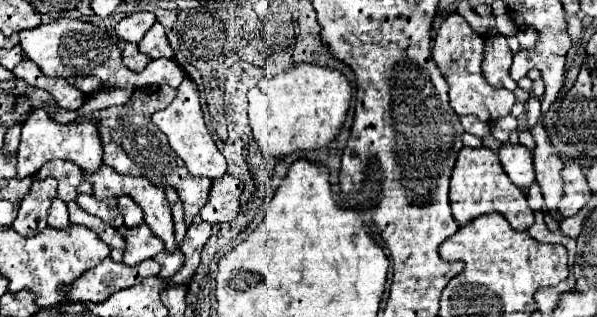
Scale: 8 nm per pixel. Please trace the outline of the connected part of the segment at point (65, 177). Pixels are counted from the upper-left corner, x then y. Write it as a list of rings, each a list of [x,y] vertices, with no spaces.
[[[50,160],[40,168],[36,176],[54,176],[58,180],[58,198],[64,202],[76,200],[76,196],[82,192],[92,192],[92,184],[84,178],[82,168],[66,160]]]

